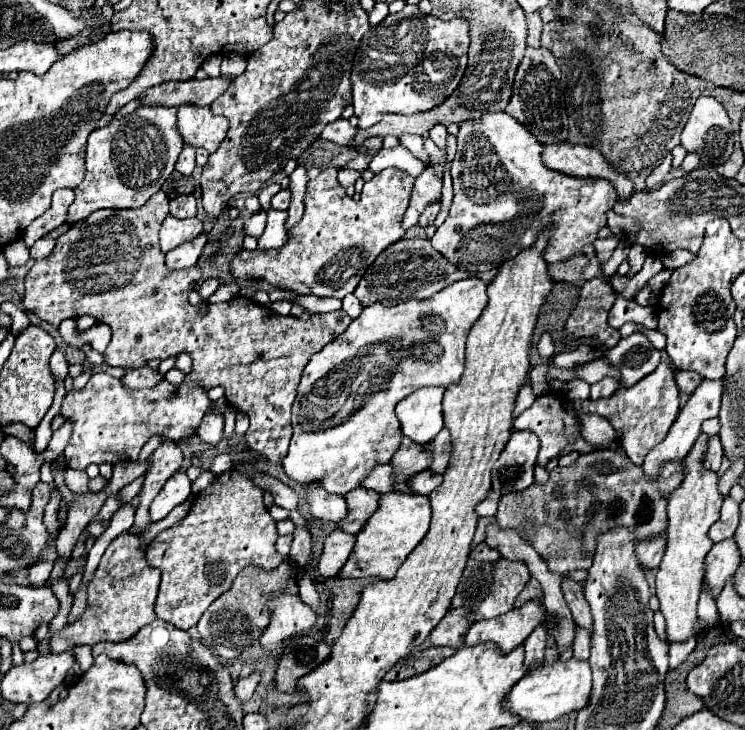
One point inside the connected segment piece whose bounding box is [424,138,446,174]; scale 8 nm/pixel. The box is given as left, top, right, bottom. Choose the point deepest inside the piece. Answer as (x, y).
(438, 159)

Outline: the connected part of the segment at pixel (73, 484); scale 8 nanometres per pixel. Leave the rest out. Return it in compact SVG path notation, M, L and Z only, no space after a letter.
M66 468L66 486L72 490L72 492L86 492L88 490L88 476L86 472L78 472L78 470L72 470L72 468Z

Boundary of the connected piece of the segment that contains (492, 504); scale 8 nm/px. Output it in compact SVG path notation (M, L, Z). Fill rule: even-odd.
M490 490L490 494L488 494L480 504L478 504L476 514L478 514L478 516L494 516L494 514L496 514L496 510L498 510L500 496L502 496L502 494L498 494L498 492Z

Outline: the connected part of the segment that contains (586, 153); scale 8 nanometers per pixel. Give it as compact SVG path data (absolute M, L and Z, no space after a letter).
M570 142L564 144L548 144L544 146L542 160L548 168L574 176L574 178L604 178L610 180L618 192L620 200L628 200L634 194L634 184L616 168L608 164L602 152L588 146L574 146Z

